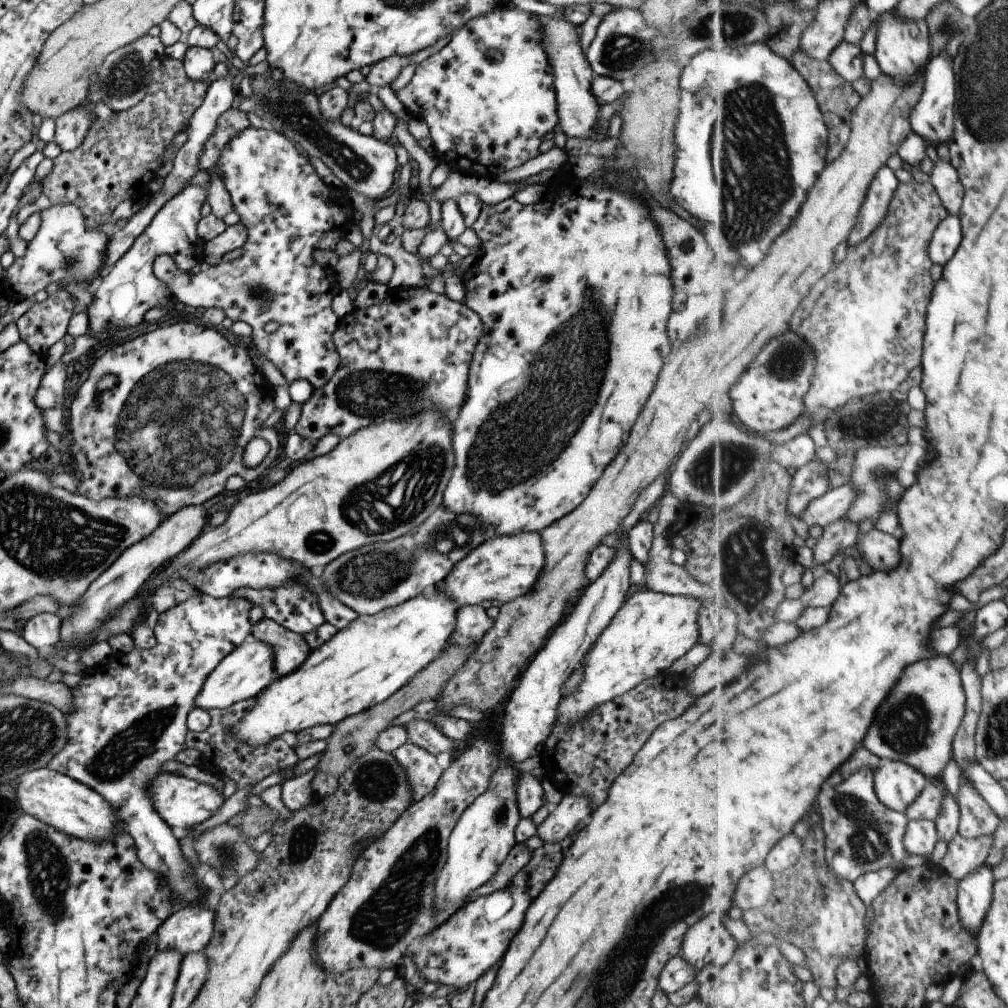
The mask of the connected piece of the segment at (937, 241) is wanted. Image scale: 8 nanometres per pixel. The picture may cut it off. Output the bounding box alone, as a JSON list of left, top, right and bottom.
[930,215,964,268]

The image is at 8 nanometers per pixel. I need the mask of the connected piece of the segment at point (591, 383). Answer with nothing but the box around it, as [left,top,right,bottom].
[444,178,674,537]

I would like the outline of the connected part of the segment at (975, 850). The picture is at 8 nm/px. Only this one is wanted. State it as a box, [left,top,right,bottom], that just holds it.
[941,833,996,882]

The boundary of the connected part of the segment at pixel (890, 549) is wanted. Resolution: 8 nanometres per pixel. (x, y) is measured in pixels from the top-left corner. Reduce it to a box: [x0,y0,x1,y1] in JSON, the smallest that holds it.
[854,529,902,572]

